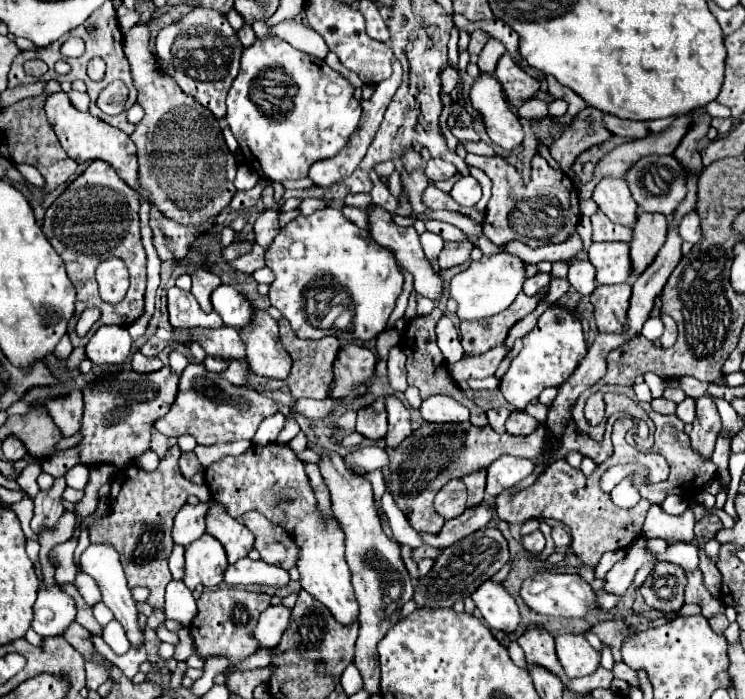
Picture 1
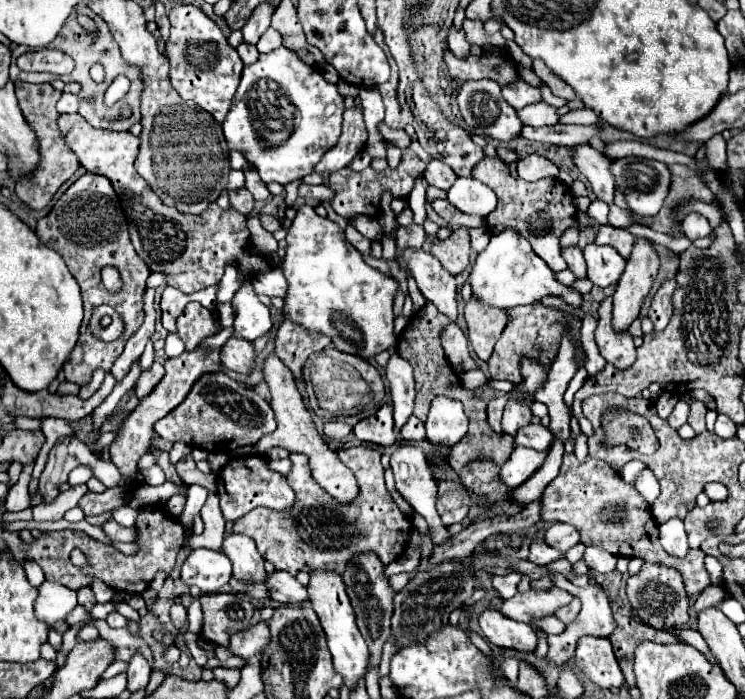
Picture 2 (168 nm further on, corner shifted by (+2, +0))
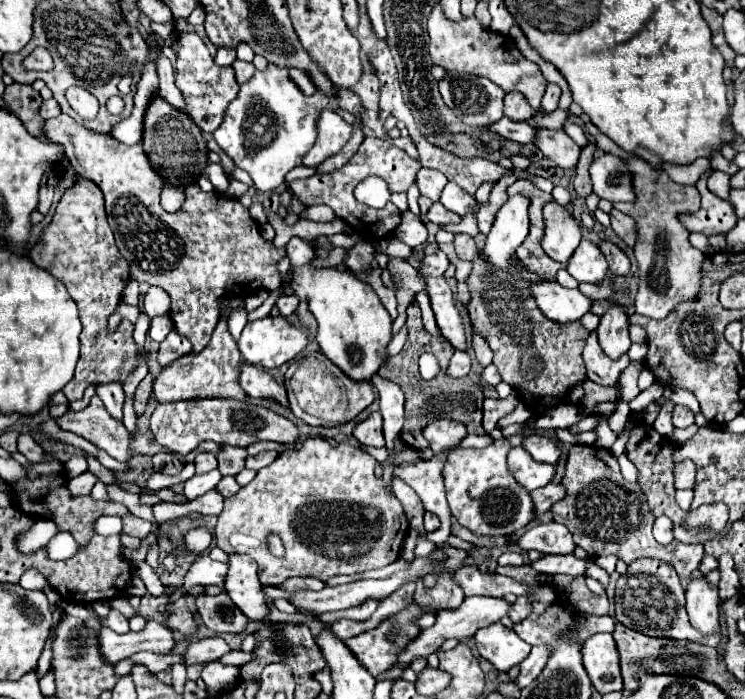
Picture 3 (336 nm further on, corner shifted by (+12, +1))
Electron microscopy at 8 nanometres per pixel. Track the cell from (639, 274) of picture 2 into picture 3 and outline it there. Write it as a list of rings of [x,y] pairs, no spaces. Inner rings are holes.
[[[614,303],[610,311],[604,313],[598,325],[598,343],[606,357],[612,361],[620,359],[624,353],[628,353],[632,341],[628,337],[628,317],[624,313],[624,307]]]

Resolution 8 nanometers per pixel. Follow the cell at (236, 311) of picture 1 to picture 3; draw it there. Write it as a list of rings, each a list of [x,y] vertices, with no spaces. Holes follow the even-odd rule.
[[[264,317],[248,323],[238,341],[242,361],[248,365],[260,365],[264,369],[274,369],[292,361],[306,349],[306,345],[308,345],[308,335],[302,329],[288,323],[284,317]]]

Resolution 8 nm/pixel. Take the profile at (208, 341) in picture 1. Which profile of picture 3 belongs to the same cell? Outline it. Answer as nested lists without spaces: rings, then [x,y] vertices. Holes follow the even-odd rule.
[[[242,363],[240,367],[240,385],[244,391],[254,399],[274,399],[276,403],[288,407],[286,389],[274,381],[272,375],[268,375],[264,369]]]

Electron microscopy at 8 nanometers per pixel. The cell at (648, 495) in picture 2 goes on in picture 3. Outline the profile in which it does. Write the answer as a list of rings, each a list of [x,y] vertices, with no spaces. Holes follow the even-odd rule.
[[[622,453],[622,455],[618,457],[618,463],[620,463],[620,469],[622,469],[624,479],[626,479],[626,481],[630,481],[630,483],[636,483],[636,481],[638,481],[638,473],[636,473],[634,463],[626,457],[626,453]]]

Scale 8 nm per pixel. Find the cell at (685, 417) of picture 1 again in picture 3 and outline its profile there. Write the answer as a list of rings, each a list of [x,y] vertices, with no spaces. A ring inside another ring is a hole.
[[[664,403],[662,409],[660,409],[660,415],[658,415],[656,423],[654,423],[654,429],[662,437],[666,437],[666,439],[672,439],[672,431],[674,431],[674,425],[672,425],[672,407],[674,407],[672,403]]]

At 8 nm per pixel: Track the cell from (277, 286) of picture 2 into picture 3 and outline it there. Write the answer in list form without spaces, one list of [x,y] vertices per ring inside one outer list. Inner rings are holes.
[[[280,295],[280,297],[278,297],[276,305],[278,305],[282,317],[290,317],[290,315],[296,311],[296,301],[292,301],[292,299],[296,299],[296,297],[294,297],[294,295],[292,295],[292,297],[288,297],[288,295]]]

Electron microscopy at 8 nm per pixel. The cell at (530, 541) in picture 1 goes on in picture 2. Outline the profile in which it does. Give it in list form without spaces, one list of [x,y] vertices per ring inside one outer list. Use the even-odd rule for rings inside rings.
[[[534,540],[530,544],[530,556],[528,556],[530,562],[534,562],[538,566],[544,566],[544,564],[548,564],[552,560],[558,560],[558,558],[564,558],[564,554],[560,554],[552,546],[546,546],[544,540]]]

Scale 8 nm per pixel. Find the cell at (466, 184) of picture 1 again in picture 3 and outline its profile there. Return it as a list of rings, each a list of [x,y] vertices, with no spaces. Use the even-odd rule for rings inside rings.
[[[448,183],[442,191],[442,197],[440,197],[440,203],[450,209],[452,213],[458,213],[460,217],[466,215],[468,211],[476,209],[476,201],[462,189],[458,187],[456,183]]]

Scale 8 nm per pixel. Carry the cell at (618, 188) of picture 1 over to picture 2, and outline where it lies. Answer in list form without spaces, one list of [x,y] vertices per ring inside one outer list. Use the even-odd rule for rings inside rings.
[[[580,144],[576,146],[576,152],[574,152],[574,164],[588,178],[596,198],[612,206],[614,204],[614,174],[610,174],[610,160],[604,158],[590,144]]]

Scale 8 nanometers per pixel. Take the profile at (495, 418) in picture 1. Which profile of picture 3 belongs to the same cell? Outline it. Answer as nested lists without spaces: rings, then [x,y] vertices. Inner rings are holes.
[[[512,393],[506,399],[486,399],[484,401],[484,429],[486,429],[486,433],[490,433],[496,427],[496,421],[500,417],[514,411],[518,403],[520,403],[520,399],[516,393]]]

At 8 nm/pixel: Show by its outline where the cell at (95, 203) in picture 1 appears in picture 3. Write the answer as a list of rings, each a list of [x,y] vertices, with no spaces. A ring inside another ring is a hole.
[[[82,179],[62,195],[52,223],[44,229],[42,241],[34,245],[30,259],[36,267],[52,273],[52,277],[66,285],[66,291],[80,311],[80,361],[74,379],[64,389],[66,399],[82,399],[88,385],[102,385],[108,381],[124,383],[128,375],[134,373],[138,365],[138,355],[146,359],[148,351],[136,345],[132,337],[134,325],[130,321],[124,319],[114,333],[108,331],[108,317],[122,303],[122,291],[130,281],[130,273],[126,259],[116,249],[112,229],[106,221],[104,197],[98,185]]]

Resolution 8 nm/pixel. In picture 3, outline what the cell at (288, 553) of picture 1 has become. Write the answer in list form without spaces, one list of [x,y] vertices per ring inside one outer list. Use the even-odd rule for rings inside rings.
[[[310,437],[300,449],[282,453],[272,465],[260,469],[252,483],[224,499],[224,509],[218,515],[216,545],[232,555],[246,553],[258,563],[262,585],[280,585],[290,577],[312,575],[328,581],[334,575],[354,575],[368,569],[380,569],[400,557],[402,541],[408,533],[408,519],[402,503],[392,491],[392,483],[374,475],[374,457],[348,443],[330,445],[326,439]],[[268,533],[280,535],[286,547],[286,557],[274,557],[266,547]]]

